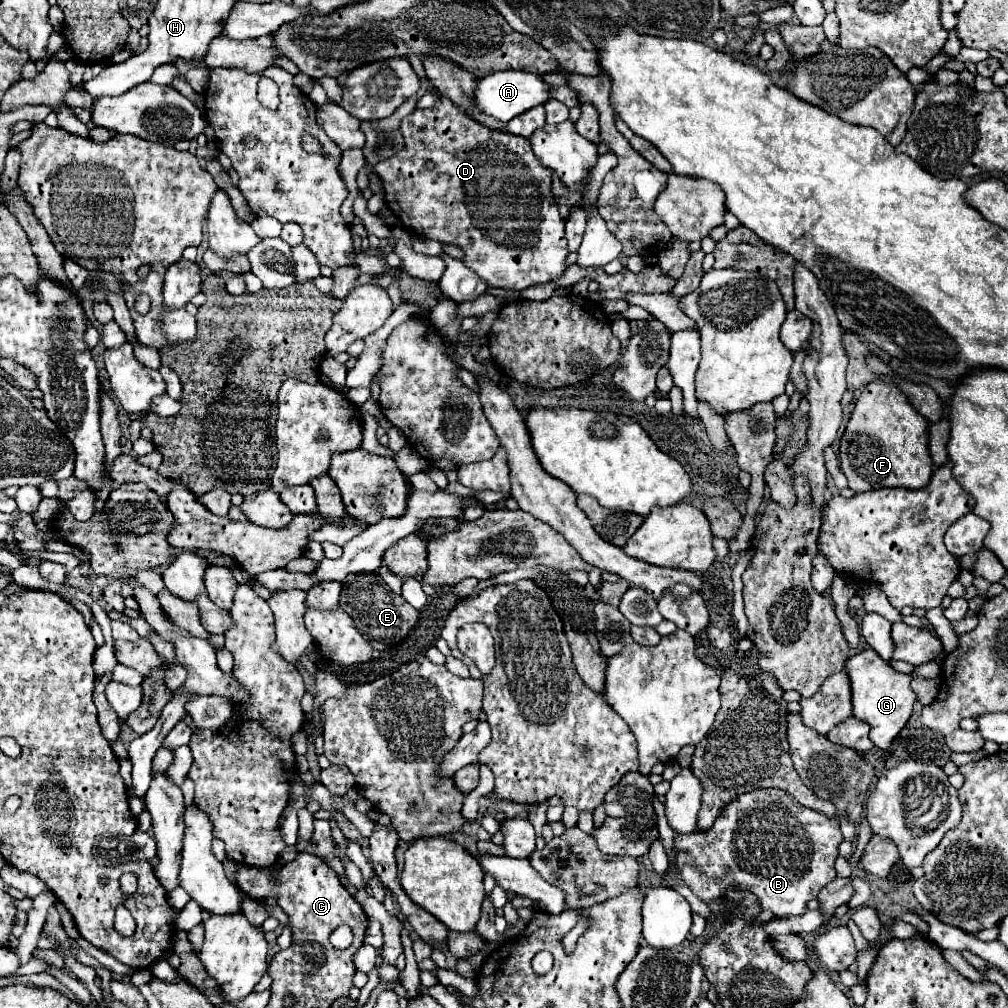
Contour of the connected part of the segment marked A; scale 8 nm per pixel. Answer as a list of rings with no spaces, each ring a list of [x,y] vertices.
[[[497,71],[491,75],[485,75],[481,79],[475,79],[473,87],[473,103],[479,113],[485,113],[489,117],[495,117],[501,123],[511,121],[515,115],[531,109],[533,105],[543,105],[547,97],[549,85],[537,75],[527,71]]]

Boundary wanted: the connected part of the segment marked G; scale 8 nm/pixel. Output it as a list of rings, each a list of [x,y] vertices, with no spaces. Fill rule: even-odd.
[[[871,649],[849,657],[845,669],[849,673],[849,681],[853,689],[853,715],[857,719],[867,721],[871,725],[871,733],[869,733],[871,741],[879,749],[887,749],[891,741],[897,737],[897,733],[905,727],[913,711],[915,697],[909,685],[911,683],[909,677],[891,669],[891,665],[885,659],[877,657],[877,653],[873,653]]]

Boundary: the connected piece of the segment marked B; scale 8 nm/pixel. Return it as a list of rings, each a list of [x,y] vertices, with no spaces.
[[[757,789],[753,793],[743,793],[725,805],[711,829],[675,835],[675,873],[669,867],[659,879],[661,885],[673,887],[673,879],[679,877],[705,903],[723,899],[729,889],[745,891],[759,899],[763,911],[771,911],[775,917],[795,917],[803,915],[807,903],[837,877],[835,859],[839,857],[837,849],[841,843],[843,835],[837,819],[803,807],[795,797],[789,797],[789,793],[781,789]]]

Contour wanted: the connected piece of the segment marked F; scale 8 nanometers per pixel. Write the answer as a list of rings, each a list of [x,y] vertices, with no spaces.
[[[883,381],[869,383],[857,397],[839,445],[839,461],[849,489],[855,493],[883,487],[923,489],[933,475],[933,461],[927,449],[927,427],[929,421],[911,407],[895,385]]]

